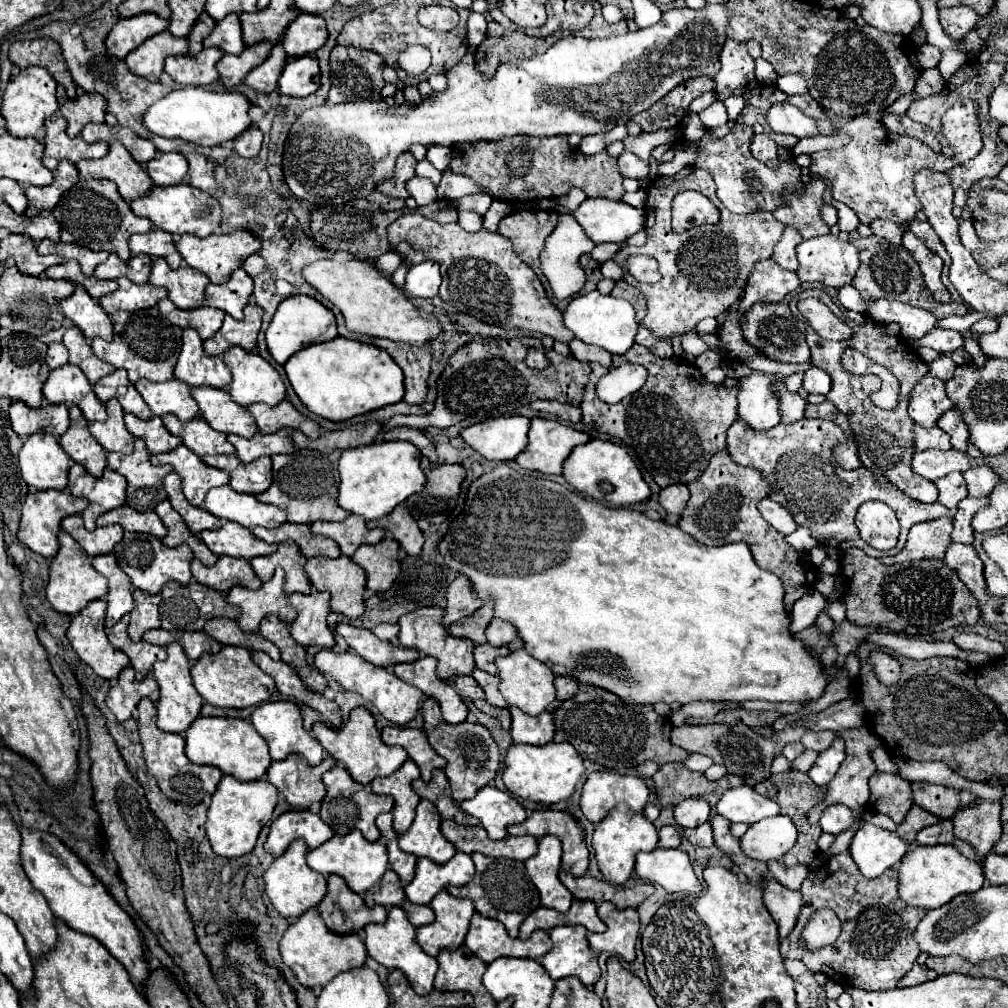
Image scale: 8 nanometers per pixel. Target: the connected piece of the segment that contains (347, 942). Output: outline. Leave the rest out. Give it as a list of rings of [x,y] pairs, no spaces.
[[[316,908],[304,912],[296,924],[288,926],[288,930],[284,932],[280,940],[280,954],[282,954],[284,964],[290,966],[294,974],[298,976],[298,980],[308,988],[326,986],[336,974],[364,966],[364,960],[368,956],[366,946],[358,934],[340,936],[340,934],[330,932]]]

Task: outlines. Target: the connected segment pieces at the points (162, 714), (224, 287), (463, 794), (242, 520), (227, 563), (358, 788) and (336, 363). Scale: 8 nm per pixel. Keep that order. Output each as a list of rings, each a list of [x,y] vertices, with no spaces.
[[[172,642],[172,644],[168,644],[166,652],[168,652],[168,658],[162,660],[162,662],[156,662],[154,668],[152,668],[152,676],[160,684],[160,692],[162,692],[160,702],[158,702],[158,726],[164,732],[180,734],[200,716],[200,708],[202,708],[204,700],[192,684],[190,660],[184,656],[184,648],[180,648],[180,644]]]
[[[238,268],[228,282],[224,284],[208,284],[206,288],[206,304],[212,308],[218,308],[232,318],[240,320],[242,308],[248,304],[248,298],[252,294],[252,278]]]
[[[430,698],[422,704],[422,716],[424,716],[424,732],[428,734],[430,746],[448,760],[444,772],[448,776],[450,788],[452,788],[452,796],[456,802],[468,800],[472,796],[476,796],[476,792],[484,786],[488,786],[498,768],[500,768],[500,750],[494,742],[494,738],[490,736],[490,732],[482,726],[482,724],[470,724],[470,722],[462,722],[462,724],[446,724],[440,716],[440,708],[436,702],[430,702]]]
[[[230,486],[212,488],[206,494],[204,508],[218,518],[238,522],[246,528],[254,528],[254,526],[276,528],[286,522],[286,512],[282,508],[264,504],[256,500],[256,496],[252,494],[238,494]]]
[[[222,556],[214,566],[204,566],[200,560],[192,560],[192,576],[218,592],[228,592],[232,586],[246,586],[246,588],[260,588],[262,582],[260,578],[252,572],[252,566],[244,558],[234,558],[234,556]]]
[[[334,766],[332,770],[328,770],[324,774],[324,784],[326,784],[328,792],[326,792],[326,798],[322,800],[320,818],[336,834],[348,834],[350,830],[360,830],[368,840],[372,840],[372,842],[378,840],[380,832],[378,832],[374,820],[376,820],[378,814],[392,810],[392,806],[394,806],[392,796],[378,796],[378,794],[374,794],[368,786],[362,786],[356,780],[352,780],[348,770],[342,768],[342,766]]]
[[[340,336],[330,342],[302,348],[284,364],[284,370],[304,406],[316,416],[332,422],[396,404],[404,396],[402,370],[386,350]]]

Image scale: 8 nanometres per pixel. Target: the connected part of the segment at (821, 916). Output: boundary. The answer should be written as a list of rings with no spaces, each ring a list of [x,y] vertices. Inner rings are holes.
[[[818,910],[804,928],[804,946],[810,950],[832,944],[840,934],[840,920],[832,910]]]

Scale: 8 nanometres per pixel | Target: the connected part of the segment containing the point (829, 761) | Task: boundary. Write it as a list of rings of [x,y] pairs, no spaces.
[[[836,736],[832,746],[818,754],[814,766],[808,770],[808,776],[812,778],[814,784],[826,786],[832,780],[832,776],[838,772],[838,768],[840,768],[844,758],[846,758],[846,754],[844,754],[844,740],[840,736]]]

